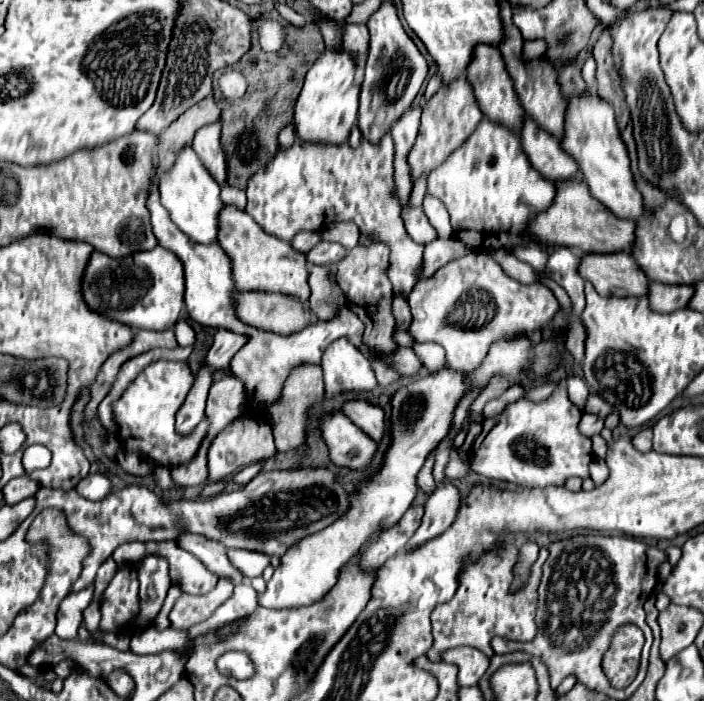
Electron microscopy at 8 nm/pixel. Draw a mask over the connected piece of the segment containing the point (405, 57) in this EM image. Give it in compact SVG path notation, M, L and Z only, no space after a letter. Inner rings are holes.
M390 1L382 3L382 7L370 17L368 29L370 29L370 53L368 53L364 83L360 89L358 127L364 141L372 141L372 145L378 145L378 141L390 131L392 123L404 111L410 109L414 97L418 95L426 79L428 63L424 55L418 51L418 47L414 45L414 41L402 29L396 9ZM406 63L408 67L404 69Z

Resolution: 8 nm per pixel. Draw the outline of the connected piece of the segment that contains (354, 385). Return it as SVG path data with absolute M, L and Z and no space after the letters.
M348 337L334 341L322 355L322 371L326 393L334 395L336 391L372 391L376 387L376 377L370 361L350 345Z

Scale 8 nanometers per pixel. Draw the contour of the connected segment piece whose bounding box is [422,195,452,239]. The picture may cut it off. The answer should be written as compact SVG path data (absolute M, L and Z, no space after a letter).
M426 195L424 203L422 203L422 209L424 209L430 225L436 229L438 237L442 237L442 239L452 237L452 227L450 227L450 221L448 221L448 211L446 211L446 207L442 203L438 203L436 199Z

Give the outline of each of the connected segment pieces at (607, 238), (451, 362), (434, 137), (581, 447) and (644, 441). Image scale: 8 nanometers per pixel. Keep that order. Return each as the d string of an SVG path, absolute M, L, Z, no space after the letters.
M578 177L564 179L554 183L556 195L552 205L530 219L528 231L542 243L558 245L558 247L576 247L584 253L618 253L628 251L634 241L634 221L616 217L610 209L606 209L600 201L590 197L586 183Z
M470 253L450 261L430 279L414 287L408 305L412 313L408 333L414 341L442 345L446 351L446 365L466 373L482 363L494 341L512 339L518 333L532 335L534 329L540 329L558 311L558 301L548 287L540 283L522 285L508 277L486 253Z
M466 79L452 81L450 85L446 85L446 89L440 87L436 91L436 95L432 99L428 99L422 109L422 127L420 127L418 139L410 151L410 157L408 157L408 163L412 167L412 177L416 179L422 173L430 173L440 163L444 163L446 157L454 149L458 149L468 139L468 135L478 127L480 119L482 119L482 111L478 109L478 101Z
M564 383L542 403L526 399L510 403L500 415L482 423L482 433L472 445L470 467L478 475L520 487L564 485L568 477L586 479L592 461L592 441L580 435L580 417L582 411L568 399Z
M644 427L642 431L638 431L634 437L632 437L632 443L638 451L646 453L646 451L652 451L652 427Z

